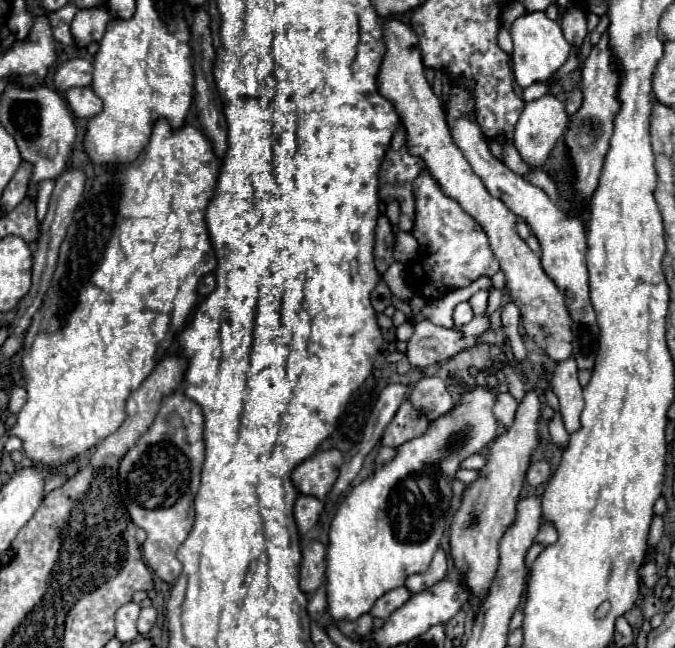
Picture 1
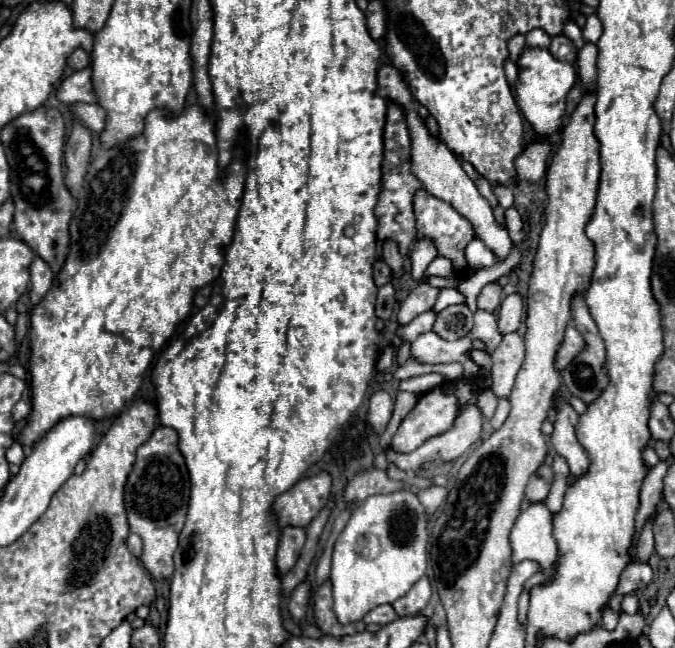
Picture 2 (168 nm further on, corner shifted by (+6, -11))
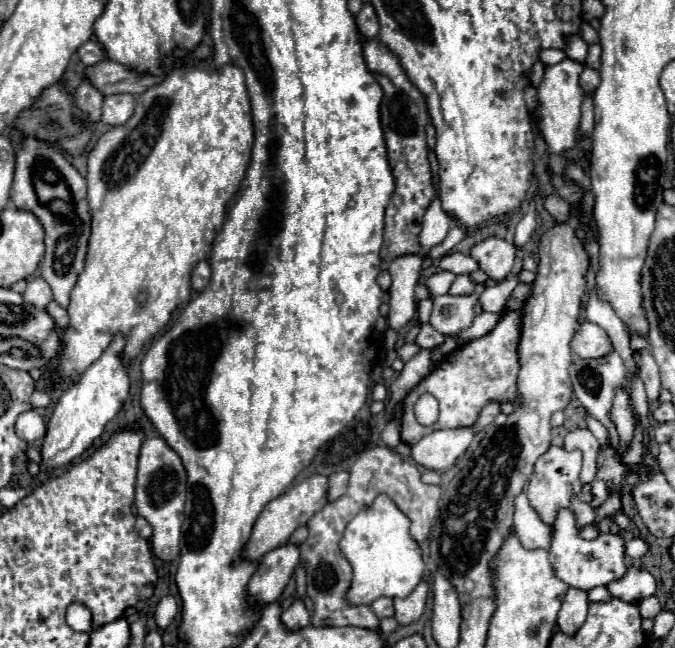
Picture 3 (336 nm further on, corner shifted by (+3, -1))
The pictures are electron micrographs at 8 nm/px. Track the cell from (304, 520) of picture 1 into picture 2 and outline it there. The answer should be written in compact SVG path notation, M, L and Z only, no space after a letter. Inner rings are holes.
M285 526L283 528L279 550L277 550L277 568L281 574L289 572L295 566L303 544L305 544L305 530L303 528L299 528L299 526Z

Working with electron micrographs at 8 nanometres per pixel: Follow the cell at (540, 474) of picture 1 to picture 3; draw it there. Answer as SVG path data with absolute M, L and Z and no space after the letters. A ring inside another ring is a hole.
M550 446L548 452L538 458L538 462L534 466L534 476L530 478L526 494L528 494L530 506L540 514L540 520L544 524L552 526L560 508L568 508L568 510L574 512L578 528L590 526L596 520L596 510L578 498L580 488L582 488L580 478L578 478L580 468L582 468L580 450L564 450L560 446ZM570 492L572 492L572 496L570 496Z

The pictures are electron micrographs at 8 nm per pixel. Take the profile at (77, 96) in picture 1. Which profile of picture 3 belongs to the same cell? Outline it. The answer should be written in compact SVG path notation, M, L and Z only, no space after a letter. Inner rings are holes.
M112 94L106 96L102 106L102 122L108 126L124 124L134 110L134 96L132 94Z

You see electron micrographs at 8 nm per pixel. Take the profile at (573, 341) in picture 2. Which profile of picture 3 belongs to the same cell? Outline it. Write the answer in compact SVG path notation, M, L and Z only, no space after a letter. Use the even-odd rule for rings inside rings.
M584 322L574 334L572 350L580 358L604 358L614 348L612 348L612 340L606 334L606 330L602 330L598 324Z

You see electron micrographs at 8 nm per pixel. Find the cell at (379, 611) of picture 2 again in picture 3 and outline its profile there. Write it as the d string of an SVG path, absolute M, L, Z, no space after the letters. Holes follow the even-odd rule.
M378 598L374 604L372 604L372 610L378 618L388 618L388 616L394 616L394 606L392 606L392 598Z

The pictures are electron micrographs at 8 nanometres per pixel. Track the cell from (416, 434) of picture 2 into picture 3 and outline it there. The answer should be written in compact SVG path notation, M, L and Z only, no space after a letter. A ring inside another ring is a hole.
M518 284L516 290L512 290L508 304L496 324L496 328L464 346L458 346L454 352L446 354L440 364L432 370L430 376L426 376L414 392L408 394L404 400L404 416L402 416L402 440L410 446L414 446L420 438L434 430L442 428L462 428L472 426L480 414L480 410L490 402L516 402L516 376L520 370L518 362L518 342L522 332L522 306L532 294L534 284ZM430 392L440 402L440 418L432 426L422 426L414 418L414 404L424 394Z

